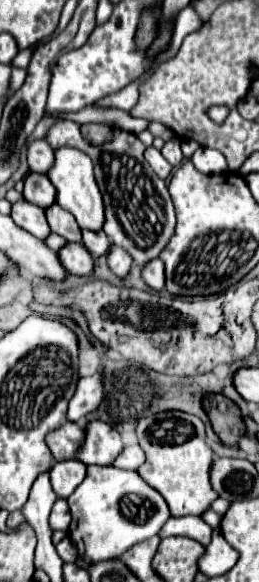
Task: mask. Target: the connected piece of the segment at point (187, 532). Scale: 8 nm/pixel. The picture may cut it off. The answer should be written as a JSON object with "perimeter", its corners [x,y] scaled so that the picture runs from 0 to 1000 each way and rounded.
{"perimeter":[[[656,888],[656,895],[641,895],[641,905],[610,912],[610,923],[656,923],[656,919],[703,919],[703,923],[734,923],[772,930],[788,940],[811,933],[811,919],[819,909],[811,902],[795,902],[772,888]]]}

